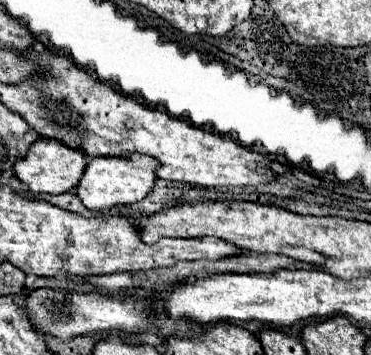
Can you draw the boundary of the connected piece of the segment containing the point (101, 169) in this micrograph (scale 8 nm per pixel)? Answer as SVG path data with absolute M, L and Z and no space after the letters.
M131 154L129 158L93 158L89 160L81 182L75 188L75 194L89 210L109 210L119 204L133 204L147 196L147 192L155 184L155 170L159 162L155 158L143 154Z

